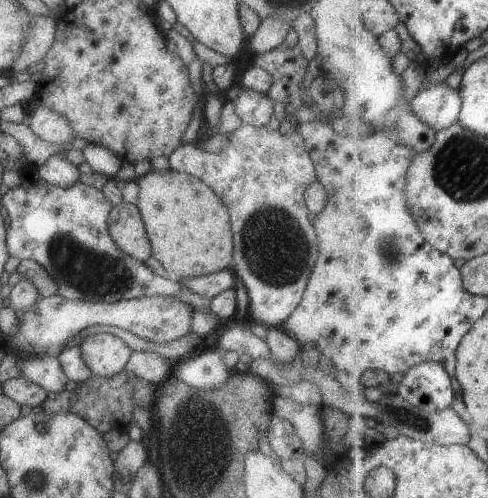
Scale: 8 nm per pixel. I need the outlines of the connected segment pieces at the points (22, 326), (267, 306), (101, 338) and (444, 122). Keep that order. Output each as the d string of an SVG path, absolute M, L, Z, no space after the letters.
M55 294L40 296L29 310L16 316L19 318L19 330L17 334L7 338L7 348L11 348L13 353L57 357L65 349L65 344L83 328L99 326L99 324L117 326L121 330L134 334L137 338L152 343L171 342L190 332L193 310L185 302L179 302L171 297L163 298L163 296L123 299L114 303L94 303L67 300Z
M242 124L227 133L227 144L217 154L206 152L196 144L182 144L169 154L167 162L169 169L199 178L219 196L227 208L233 236L230 269L246 288L251 322L267 329L279 329L299 304L318 254L312 216L304 201L304 190L315 180L316 174L302 136L296 129L290 134L280 134L266 126Z
M109 333L88 335L79 344L81 360L92 375L109 378L123 371L132 350L116 336Z
M439 81L417 93L411 100L415 114L436 133L455 126L460 120L463 100L458 88Z

